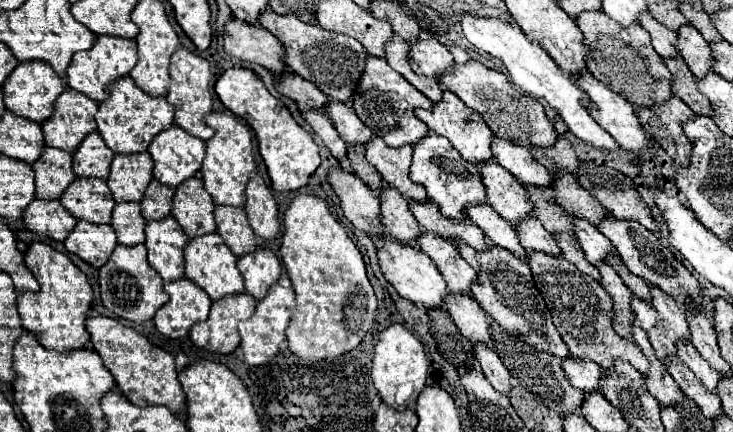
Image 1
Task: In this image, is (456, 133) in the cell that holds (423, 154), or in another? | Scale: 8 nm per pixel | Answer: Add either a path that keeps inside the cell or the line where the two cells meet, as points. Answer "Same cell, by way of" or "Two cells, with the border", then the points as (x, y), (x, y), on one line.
Two cells, with the border (429, 131), (448, 139), (450, 144), (466, 162), (476, 165)

